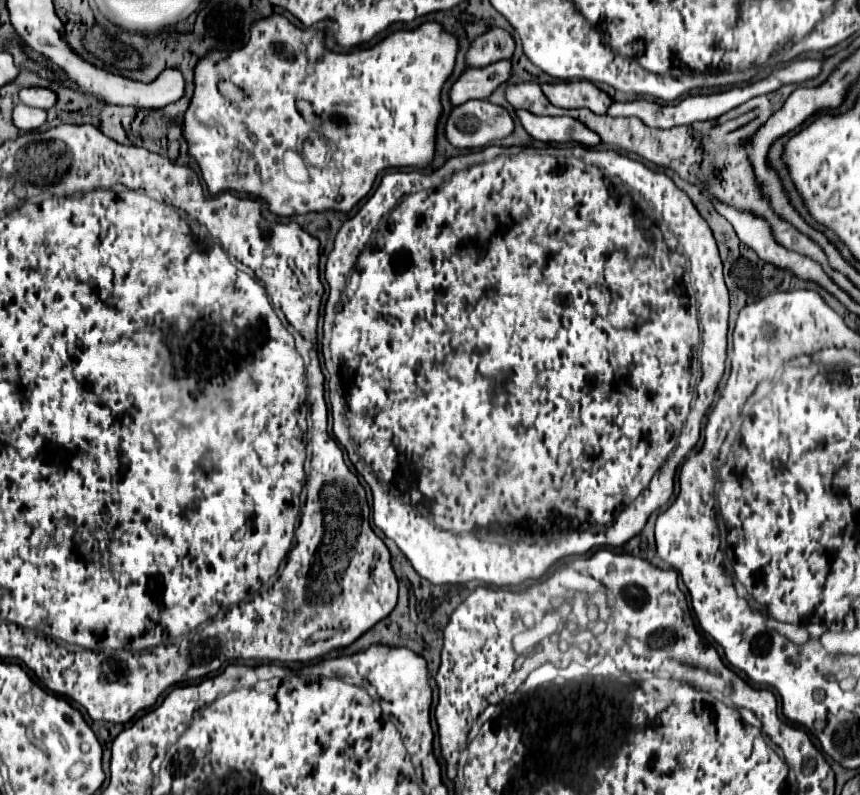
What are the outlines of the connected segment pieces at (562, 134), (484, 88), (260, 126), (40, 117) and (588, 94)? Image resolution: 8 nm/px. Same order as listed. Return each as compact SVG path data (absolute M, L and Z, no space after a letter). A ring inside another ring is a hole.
M517 110L515 118L521 122L525 132L539 142L555 142L555 144L577 142L577 144L583 144L583 146L595 146L595 144L601 142L597 134L593 134L587 126L583 126L575 118L535 116L527 110Z
M501 60L485 68L467 68L449 90L453 106L465 104L467 100L485 100L489 94L509 78L511 62Z
M273 14L271 18L267 18L267 22L257 22L255 30L251 30L251 38L249 44L245 44L239 50L233 50L231 54L215 54L215 58L207 58L207 62L199 62L197 70L195 70L195 94L191 98L189 110L185 114L185 138L189 144L189 154L197 160L203 180L207 182L207 188L211 194L219 194L225 190L235 190L235 192L247 192L251 196L259 196L263 200L267 200L269 210L273 214L279 216L293 216L293 214L307 214L307 212L323 212L323 210L341 210L341 212L349 212L361 198L365 198L375 182L375 176L385 170L385 168L425 168L435 152L435 126L437 120L441 116L441 102L439 102L439 94L441 94L441 86L447 82L447 78L451 76L453 64L455 64L455 56L457 56L457 38L451 34L445 34L441 30L441 26L437 22L425 22L421 24L417 30L399 30L391 36L387 36L383 42L379 42L373 48L363 48L363 50L355 50L349 54L335 54L325 50L323 46L323 34L315 28L307 28L307 30L299 30L295 28L287 18ZM299 100L307 100L313 106L313 114L319 118L319 126L309 124L301 112L297 110L297 102ZM305 132L317 132L323 134L329 142L333 142L335 152L331 162L325 168L309 168L309 182L295 182L285 174L283 168L283 152L291 148L295 148L295 144L289 142L299 142L299 134Z
M17 104L13 108L13 124L25 132L37 130L45 122L45 116L47 116L45 110L35 110L35 108L29 108L23 104Z
M555 82L541 84L543 94L559 108L587 108L595 114L605 114L611 98L591 82Z

